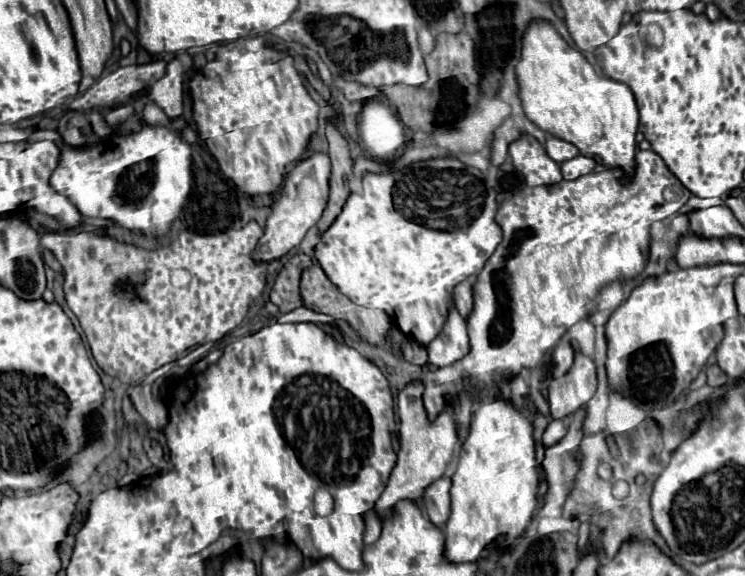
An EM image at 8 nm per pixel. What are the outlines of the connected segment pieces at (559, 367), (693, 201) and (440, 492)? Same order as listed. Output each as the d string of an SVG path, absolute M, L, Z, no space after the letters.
M561 340L555 346L553 356L551 356L551 362L553 362L551 370L553 370L553 376L555 378L563 376L571 368L571 364L573 364L573 348L571 348L571 344L567 340Z
M691 196L689 202L681 208L683 214L689 214L691 210L699 210L699 208L709 208L709 206L719 206L723 204L721 198L697 198L697 196Z
M441 478L435 484L431 484L423 494L423 510L435 526L443 526L449 520L451 514L449 488L451 488L451 480Z

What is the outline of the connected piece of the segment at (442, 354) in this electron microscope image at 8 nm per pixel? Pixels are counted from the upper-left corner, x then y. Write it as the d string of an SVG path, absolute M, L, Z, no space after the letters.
M451 310L439 336L435 336L431 344L427 344L429 364L437 368L449 366L461 360L467 354L467 348L469 348L469 338L467 338L465 320L459 316L457 310Z

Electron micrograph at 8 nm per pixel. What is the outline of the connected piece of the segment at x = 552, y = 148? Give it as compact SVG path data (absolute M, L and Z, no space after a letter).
M549 138L547 144L545 144L545 150L547 150L547 156L551 160L555 160L557 164L561 164L565 160L571 160L579 154L579 150L573 144L569 144L565 140L559 140L559 138Z

